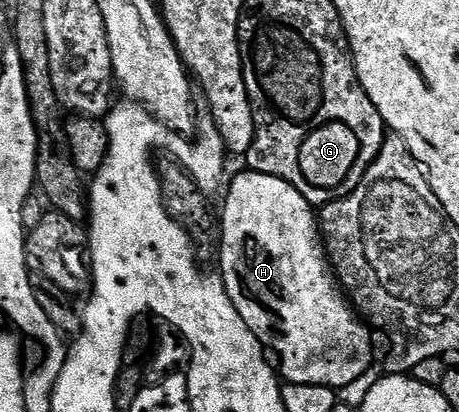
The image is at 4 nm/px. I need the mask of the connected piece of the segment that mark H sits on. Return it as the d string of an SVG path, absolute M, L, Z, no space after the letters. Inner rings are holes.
M241 172L235 175L222 205L220 276L226 284L228 299L232 299L236 311L240 311L240 319L248 323L265 348L278 356L276 361L281 376L286 376L289 384L327 385L329 389L339 391L354 379L359 379L376 361L375 338L367 322L355 312L332 276L320 221L305 192L299 186L267 173Z

